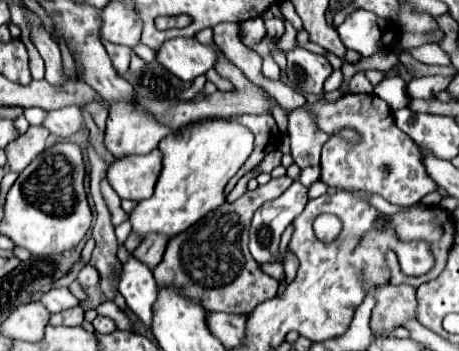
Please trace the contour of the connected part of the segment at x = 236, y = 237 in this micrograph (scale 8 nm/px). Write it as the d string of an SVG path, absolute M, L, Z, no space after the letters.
M289 176L269 180L253 192L245 192L235 202L225 202L219 210L201 218L191 230L177 234L169 240L163 262L153 270L159 286L171 286L179 290L187 300L199 302L207 312L231 312L231 314L251 314L261 302L275 298L279 282L259 270L259 264L251 258L247 250L249 224L257 208L267 200L273 200L285 192L293 180Z

